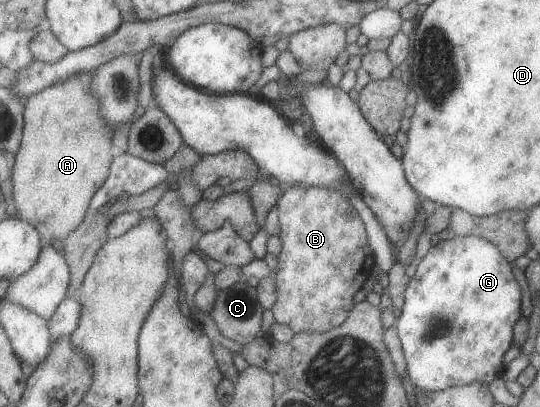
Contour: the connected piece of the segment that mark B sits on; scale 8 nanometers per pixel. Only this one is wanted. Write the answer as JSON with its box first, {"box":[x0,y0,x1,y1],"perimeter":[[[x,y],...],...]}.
{"box":[273,186,375,334],"perimeter":[[[293,186],[282,189],[276,203],[279,210],[281,252],[279,265],[274,270],[277,300],[273,304],[273,315],[279,328],[289,328],[294,334],[313,332],[323,334],[337,328],[349,317],[355,302],[354,296],[363,288],[375,270],[365,224],[357,210],[342,191],[315,186]]]}

